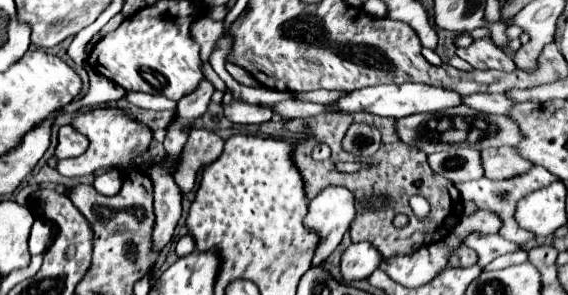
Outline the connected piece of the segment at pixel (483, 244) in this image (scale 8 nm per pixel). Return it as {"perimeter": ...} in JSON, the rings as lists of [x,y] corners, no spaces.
{"perimeter":[[[491,234],[491,236],[469,236],[465,244],[477,252],[477,256],[479,256],[477,264],[481,264],[481,266],[489,264],[491,260],[495,260],[501,254],[507,254],[507,252],[513,252],[513,250],[519,248],[515,242],[503,240],[499,234]]]}

